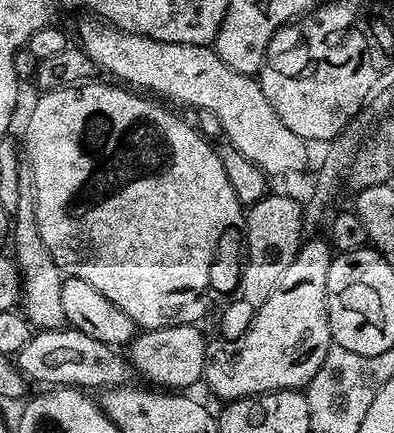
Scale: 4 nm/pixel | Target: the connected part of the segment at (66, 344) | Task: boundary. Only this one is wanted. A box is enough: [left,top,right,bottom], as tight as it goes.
[16,328,132,390]

